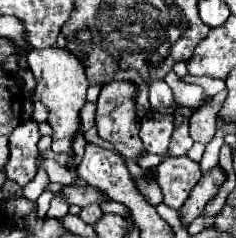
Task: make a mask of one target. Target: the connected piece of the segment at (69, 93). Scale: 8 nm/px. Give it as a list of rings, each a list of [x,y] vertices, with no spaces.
[[[46,48],[46,50],[30,50],[26,56],[28,68],[34,72],[34,78],[38,82],[32,100],[40,100],[50,108],[50,120],[48,124],[54,128],[54,142],[52,150],[54,152],[66,152],[70,154],[70,164],[68,170],[74,170],[74,152],[72,152],[72,136],[78,132],[80,126],[80,108],[84,106],[86,98],[86,74],[82,68],[82,62],[76,56],[70,56],[66,48]]]

